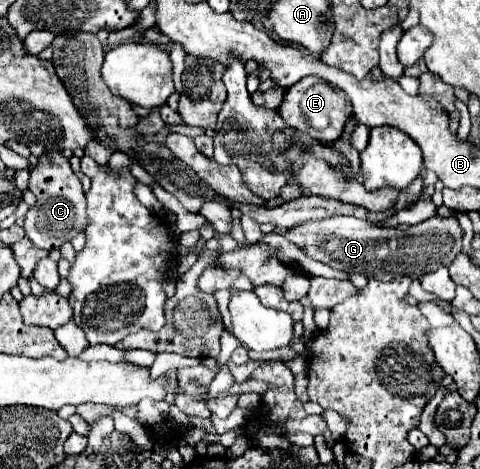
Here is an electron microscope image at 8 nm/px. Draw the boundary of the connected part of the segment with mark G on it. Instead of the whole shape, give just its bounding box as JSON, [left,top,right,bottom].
[285,215,463,277]

